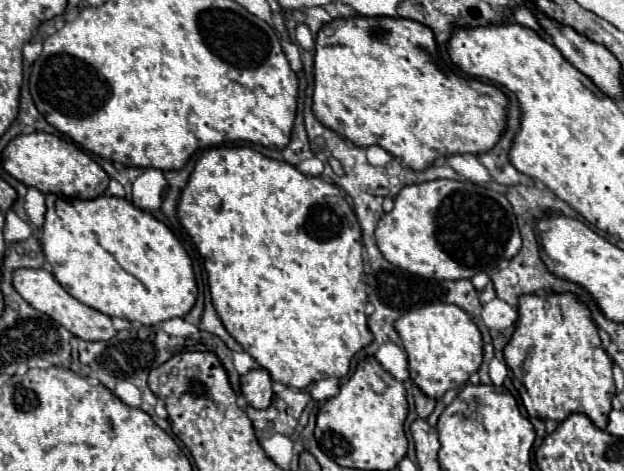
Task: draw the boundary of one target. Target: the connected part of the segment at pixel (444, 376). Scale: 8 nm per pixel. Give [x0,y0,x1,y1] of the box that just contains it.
[394,304,482,398]

